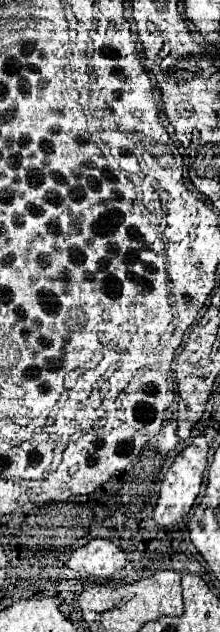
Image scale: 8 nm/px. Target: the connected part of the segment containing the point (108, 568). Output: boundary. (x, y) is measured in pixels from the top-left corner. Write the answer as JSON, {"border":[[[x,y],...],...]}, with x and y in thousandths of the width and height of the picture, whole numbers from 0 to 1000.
{"border":[[[423,851],[423,854],[405,854],[395,864],[350,867],[323,877],[305,896],[332,899],[332,902],[359,902],[359,905],[441,911],[441,915],[495,915],[514,905],[532,905],[532,902],[550,902],[568,896],[568,873],[541,864],[523,864],[505,854],[486,854],[486,851]]]}

